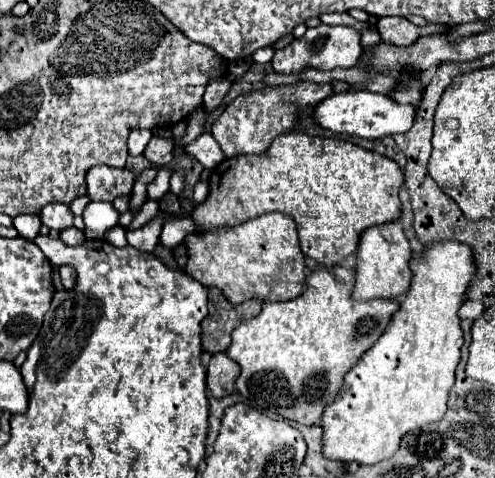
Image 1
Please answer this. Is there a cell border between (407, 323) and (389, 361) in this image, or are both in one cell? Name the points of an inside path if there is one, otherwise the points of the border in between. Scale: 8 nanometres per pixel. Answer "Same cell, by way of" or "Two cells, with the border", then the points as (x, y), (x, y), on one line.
Same cell, by way of (379, 356), (385, 363)

